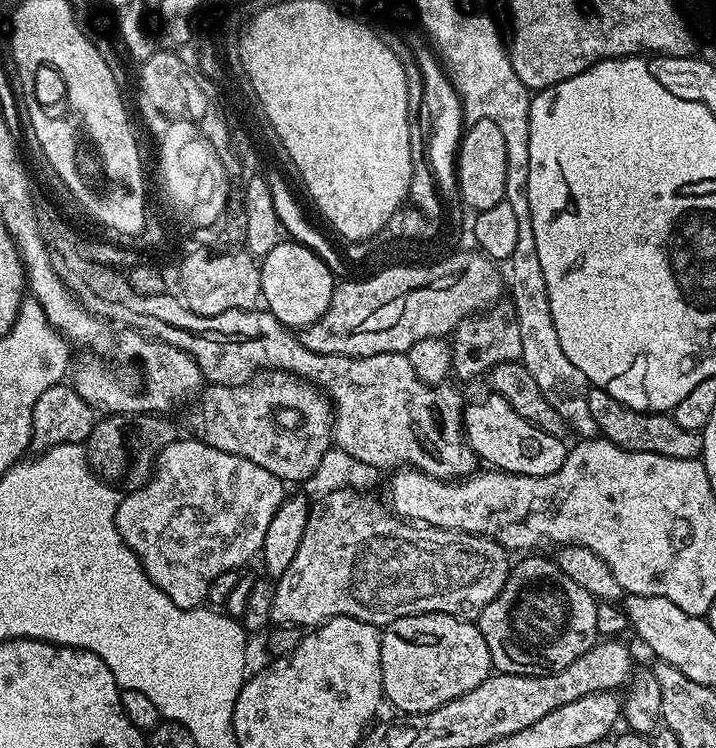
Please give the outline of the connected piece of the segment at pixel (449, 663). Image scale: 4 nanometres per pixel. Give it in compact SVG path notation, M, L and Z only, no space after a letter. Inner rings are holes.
M427 612L421 616L403 616L394 622L383 625L380 633L380 665L382 666L382 682L384 683L384 700L392 703L397 708L397 713L407 714L408 716L417 716L419 712L429 712L470 690L474 690L485 678L493 671L490 650L486 646L486 638L482 638L479 627L473 621L466 620L450 614L441 612Z

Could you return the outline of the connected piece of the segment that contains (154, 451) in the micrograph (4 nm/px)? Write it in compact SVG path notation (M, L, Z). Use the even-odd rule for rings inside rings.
M104 414L99 417L94 426L94 430L86 441L86 451L88 453L88 465L92 467L93 473L101 480L113 485L125 484L125 489L135 490L144 487L152 478L156 470L156 457L161 450L170 442L181 439L182 432L176 429L176 424L164 414Z

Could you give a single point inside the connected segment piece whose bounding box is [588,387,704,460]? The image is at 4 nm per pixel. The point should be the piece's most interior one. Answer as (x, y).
(651, 432)

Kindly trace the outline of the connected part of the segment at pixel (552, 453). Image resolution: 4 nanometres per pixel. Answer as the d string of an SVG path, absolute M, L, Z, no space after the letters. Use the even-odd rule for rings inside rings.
M488 394L485 400L465 407L464 437L477 457L488 463L485 465L501 472L513 472L515 476L553 476L568 457L568 448L561 437L538 430L538 426L517 414L504 396L495 394Z

